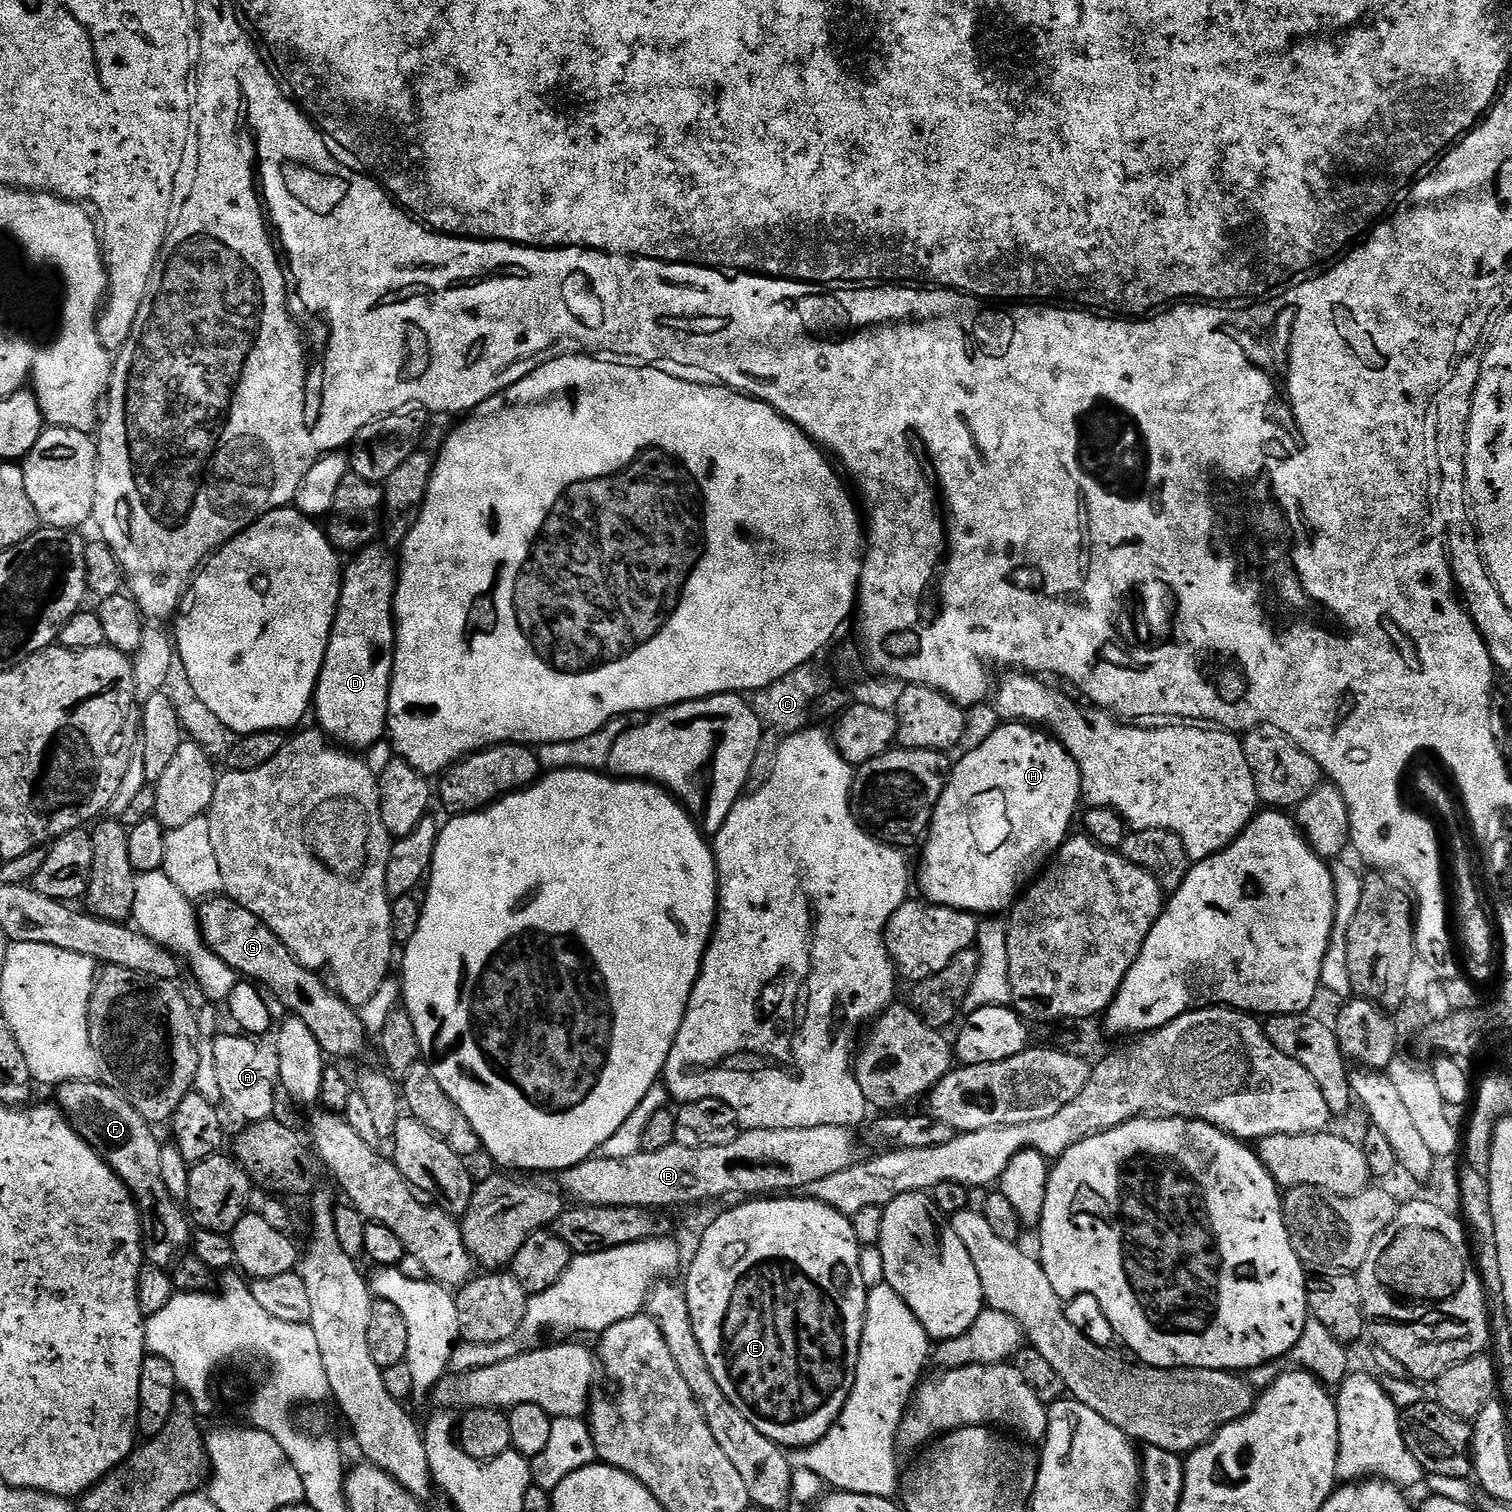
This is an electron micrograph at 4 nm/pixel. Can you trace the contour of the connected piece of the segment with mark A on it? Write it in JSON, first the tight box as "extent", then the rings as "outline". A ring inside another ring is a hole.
{"extent":[211,1034,280,1123],"outline":[[[222,1034],[211,1041],[223,1103],[228,1104],[247,1123],[271,1119],[274,1115],[280,1079],[276,1041],[268,1038],[257,1042],[247,1035],[234,1034]]]}

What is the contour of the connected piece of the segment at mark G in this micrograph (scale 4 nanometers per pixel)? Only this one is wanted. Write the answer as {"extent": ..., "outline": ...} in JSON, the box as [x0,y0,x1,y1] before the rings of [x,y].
{"extent":[198,894,370,1057],"outline":[[[217,894],[205,899],[199,905],[198,919],[200,933],[208,949],[215,956],[222,958],[241,977],[255,982],[265,993],[278,998],[288,1008],[291,1015],[302,1018],[302,1022],[306,1022],[306,1026],[310,1026],[310,1032],[318,1038],[325,1057],[356,1056],[363,1050],[364,1043],[370,1040],[370,1036],[364,1031],[364,1024],[360,1021],[357,1009],[348,1004],[343,996],[331,992],[324,985],[319,971],[298,963],[294,954],[290,954],[290,950],[286,950],[286,946],[280,941],[278,934],[274,934],[274,930],[270,930],[270,926],[266,926],[266,922],[262,922],[254,914],[250,914],[250,910],[246,910],[246,906],[234,902],[227,894]]]}

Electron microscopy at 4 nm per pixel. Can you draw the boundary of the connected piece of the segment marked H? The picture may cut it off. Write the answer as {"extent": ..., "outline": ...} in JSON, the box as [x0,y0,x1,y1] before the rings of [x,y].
{"extent":[918,723,1081,918],"outline":[[[1001,723],[990,735],[990,738],[987,738],[986,742],[978,746],[976,750],[966,754],[961,761],[951,765],[948,773],[948,783],[944,786],[942,798],[934,810],[932,826],[928,829],[926,839],[922,844],[924,861],[920,864],[920,872],[918,868],[918,888],[920,884],[921,890],[924,891],[922,893],[923,899],[930,904],[971,912],[980,918],[988,918],[993,914],[1002,914],[998,912],[1007,913],[1012,905],[1016,903],[1021,893],[1025,891],[1029,881],[1064,847],[1065,840],[1073,831],[1072,819],[1076,816],[1076,807],[1081,807],[1081,804],[1080,771],[1074,762],[1074,758],[1070,758],[1068,751],[1057,742],[1055,736],[1041,730],[1039,727],[1029,726],[1026,723]]]}

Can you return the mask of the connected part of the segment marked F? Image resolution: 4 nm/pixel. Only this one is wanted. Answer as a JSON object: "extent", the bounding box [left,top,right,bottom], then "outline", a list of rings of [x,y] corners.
{"extent":[55,1080,193,1269],"outline":[[[67,1080],[55,1089],[55,1103],[68,1117],[73,1128],[92,1145],[104,1161],[122,1178],[136,1199],[140,1212],[140,1230],[144,1233],[144,1258],[147,1263],[167,1269],[189,1247],[193,1239],[190,1217],[185,1205],[170,1198],[162,1182],[161,1141],[156,1141],[153,1125],[126,1102],[113,1088],[96,1080]]]}

